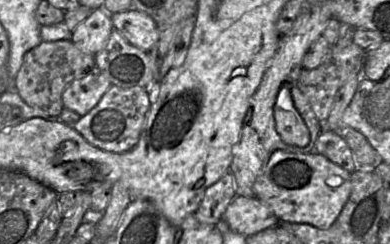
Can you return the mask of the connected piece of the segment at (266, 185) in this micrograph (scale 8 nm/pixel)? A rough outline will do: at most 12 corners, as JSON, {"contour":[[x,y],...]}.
{"contour":[[275,151],[253,185],[280,223],[329,228],[351,173]]}

